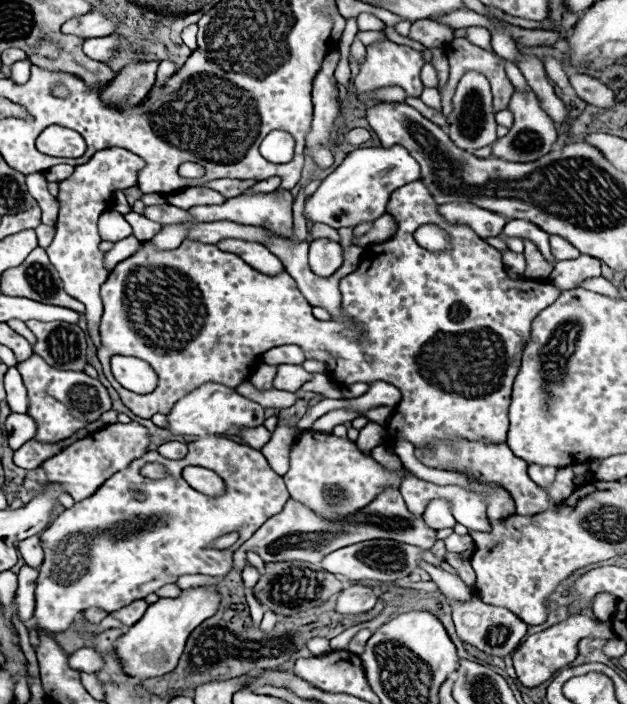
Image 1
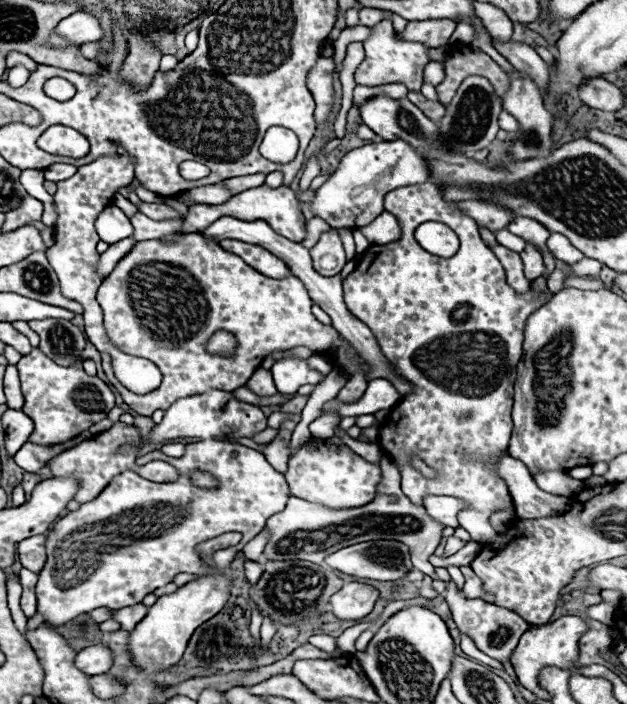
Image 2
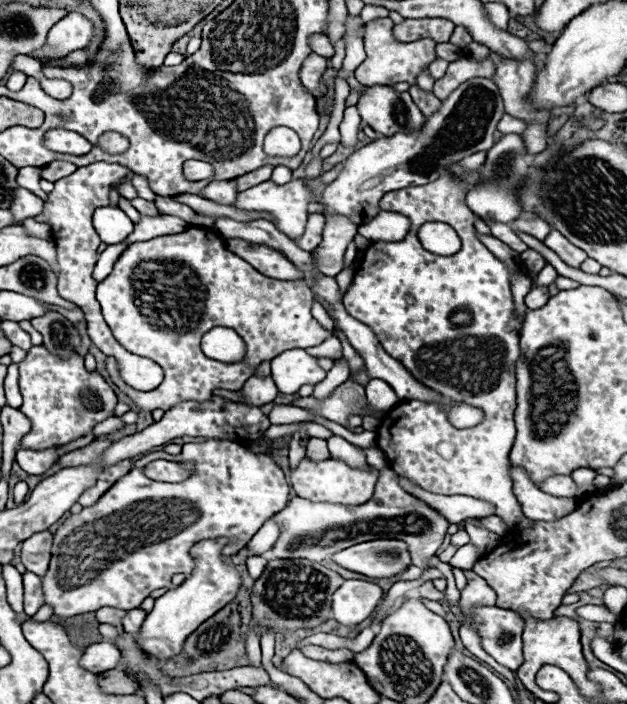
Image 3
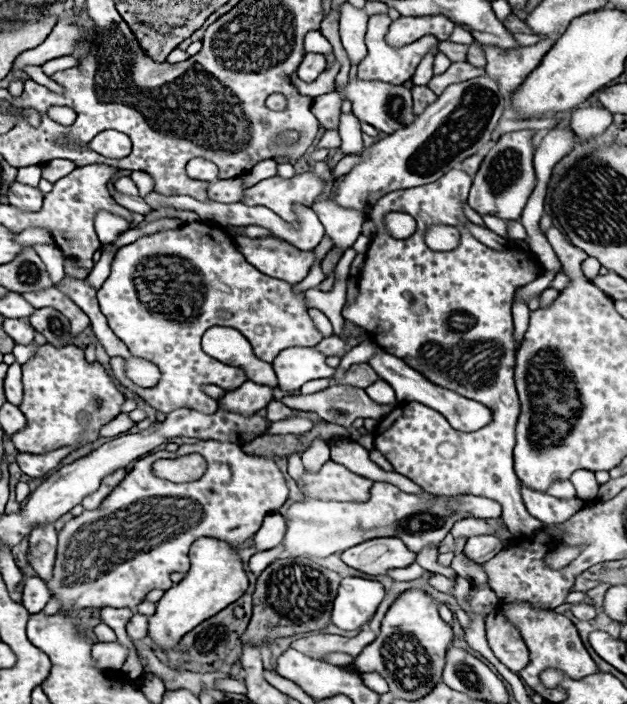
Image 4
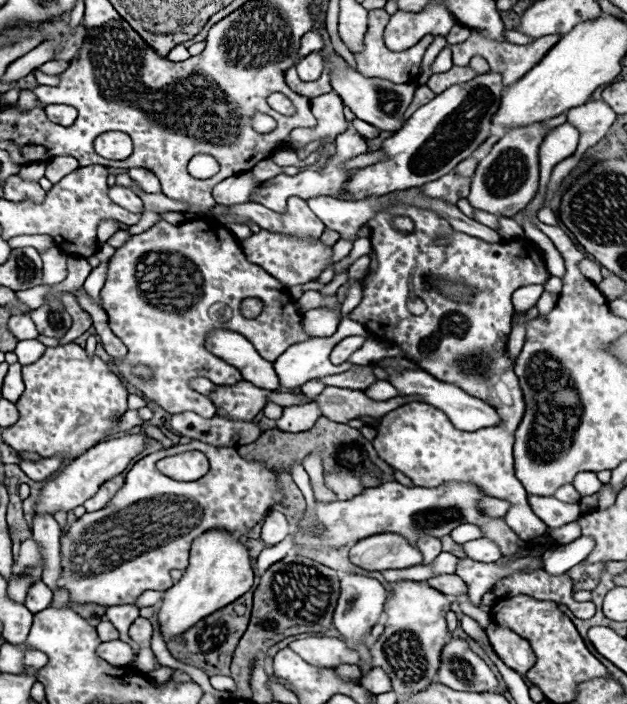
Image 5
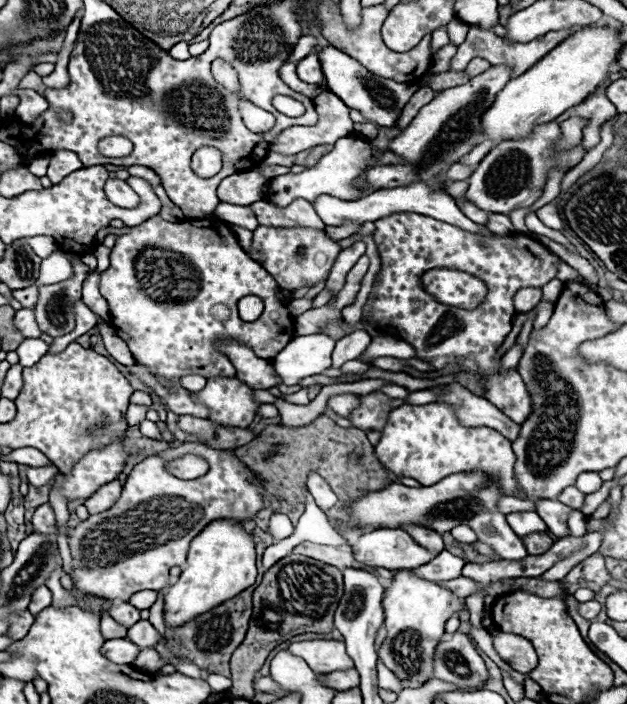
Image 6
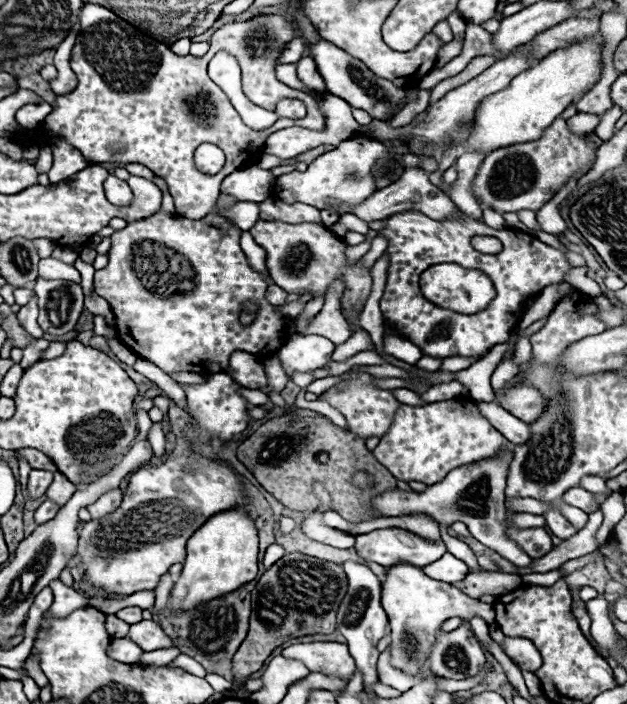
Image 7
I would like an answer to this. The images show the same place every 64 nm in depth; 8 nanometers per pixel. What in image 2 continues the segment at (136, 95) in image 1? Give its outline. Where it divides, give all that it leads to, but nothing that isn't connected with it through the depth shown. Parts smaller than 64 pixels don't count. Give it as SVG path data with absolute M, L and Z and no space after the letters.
M132 34L130 38L130 52L126 62L120 68L120 78L130 84L132 90L144 92L158 72L162 54L148 42L142 42L138 36Z

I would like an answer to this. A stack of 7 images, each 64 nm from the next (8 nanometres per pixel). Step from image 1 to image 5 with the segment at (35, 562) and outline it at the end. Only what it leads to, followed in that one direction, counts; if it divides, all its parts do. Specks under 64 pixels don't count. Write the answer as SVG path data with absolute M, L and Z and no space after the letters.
M52 516L34 518L32 540L38 542L44 558L42 582L48 584L52 590L56 588L56 580L60 576L60 534L60 526Z

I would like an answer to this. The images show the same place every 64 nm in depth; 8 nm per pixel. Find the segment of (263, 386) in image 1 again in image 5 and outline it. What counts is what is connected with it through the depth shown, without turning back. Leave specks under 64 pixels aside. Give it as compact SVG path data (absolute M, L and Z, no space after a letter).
M242 380L234 386L216 386L210 398L218 408L216 414L250 422L266 406L268 394L268 390Z

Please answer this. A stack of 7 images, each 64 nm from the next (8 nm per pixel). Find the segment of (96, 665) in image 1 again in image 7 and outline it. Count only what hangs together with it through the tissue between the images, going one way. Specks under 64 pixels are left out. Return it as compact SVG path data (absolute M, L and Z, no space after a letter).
M112 638L108 648L106 648L108 656L118 660L118 662L138 662L142 656L142 648L138 644L134 644L130 638Z

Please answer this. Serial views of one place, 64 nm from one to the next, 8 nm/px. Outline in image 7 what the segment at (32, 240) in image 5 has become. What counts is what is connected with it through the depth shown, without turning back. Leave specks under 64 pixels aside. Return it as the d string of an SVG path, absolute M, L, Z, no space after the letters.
M38 238L33 240L36 246L40 258L48 258L51 256L53 250L55 249L54 241L47 238Z

